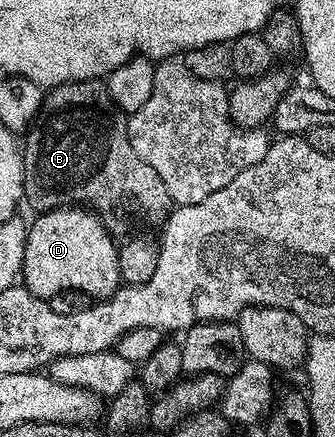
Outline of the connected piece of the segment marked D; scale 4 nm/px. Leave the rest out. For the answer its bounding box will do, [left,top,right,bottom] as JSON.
[21,207,122,299]

